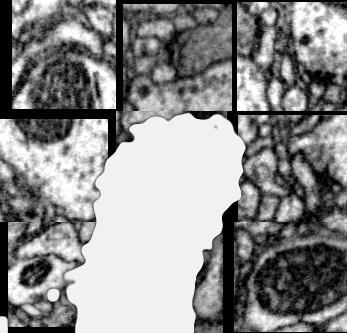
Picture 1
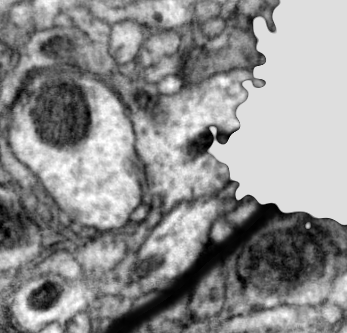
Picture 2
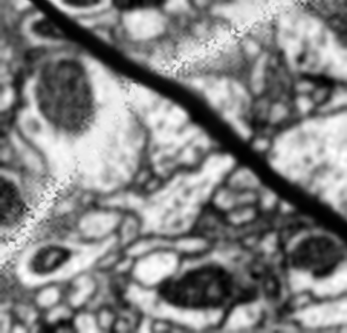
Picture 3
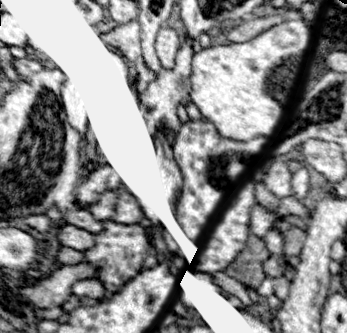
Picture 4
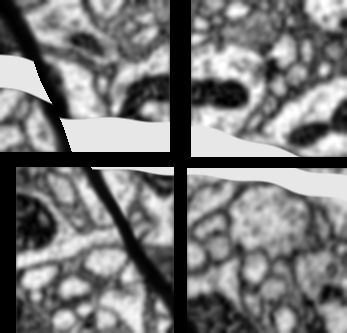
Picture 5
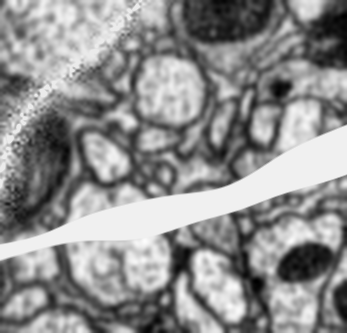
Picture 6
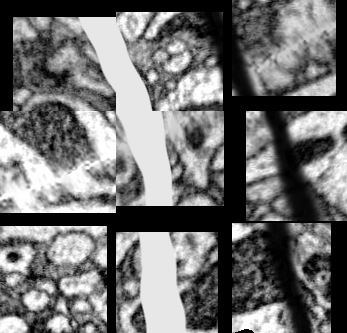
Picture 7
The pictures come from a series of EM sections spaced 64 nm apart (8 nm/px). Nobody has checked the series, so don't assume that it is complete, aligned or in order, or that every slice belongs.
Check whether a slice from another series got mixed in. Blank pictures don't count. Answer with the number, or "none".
6

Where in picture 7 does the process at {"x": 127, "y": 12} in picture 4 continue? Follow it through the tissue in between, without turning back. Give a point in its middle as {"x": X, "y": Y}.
{"x": 79, "y": 305}

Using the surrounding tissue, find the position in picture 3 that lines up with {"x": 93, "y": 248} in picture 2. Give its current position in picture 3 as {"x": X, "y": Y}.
{"x": 96, "y": 212}

